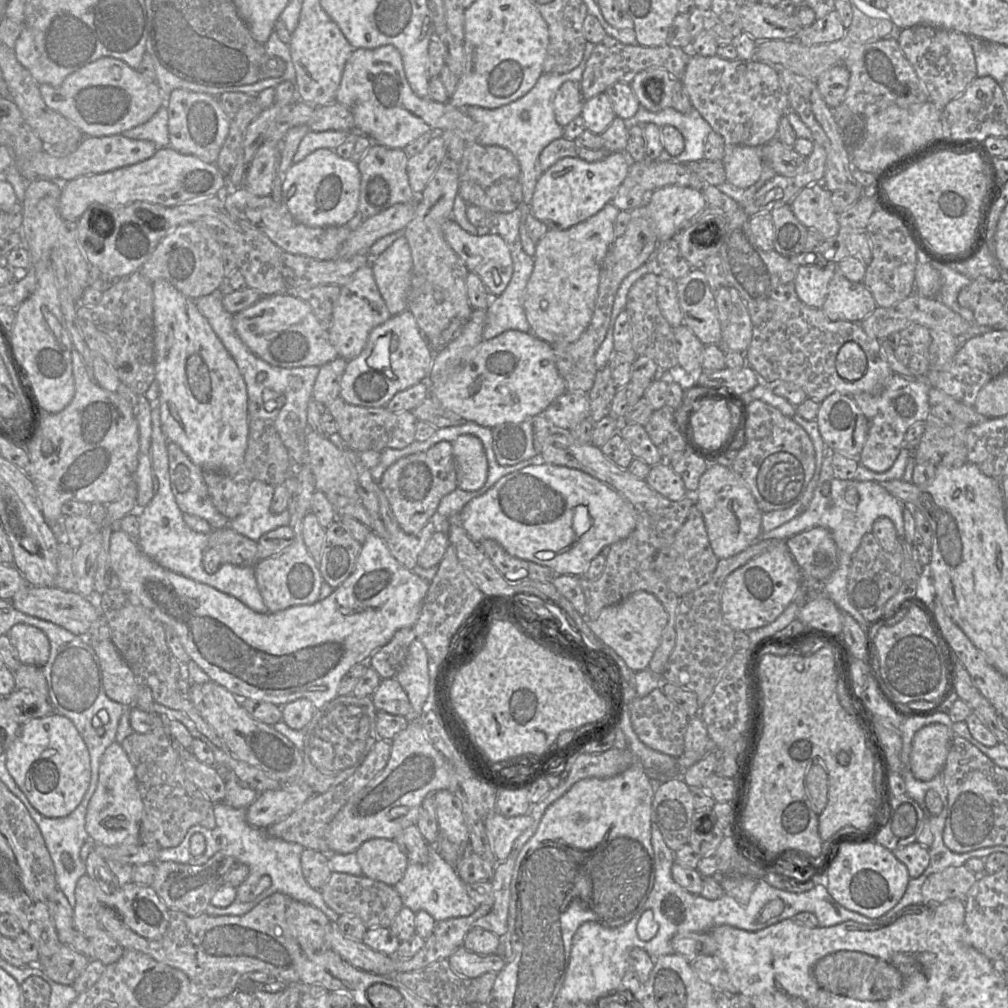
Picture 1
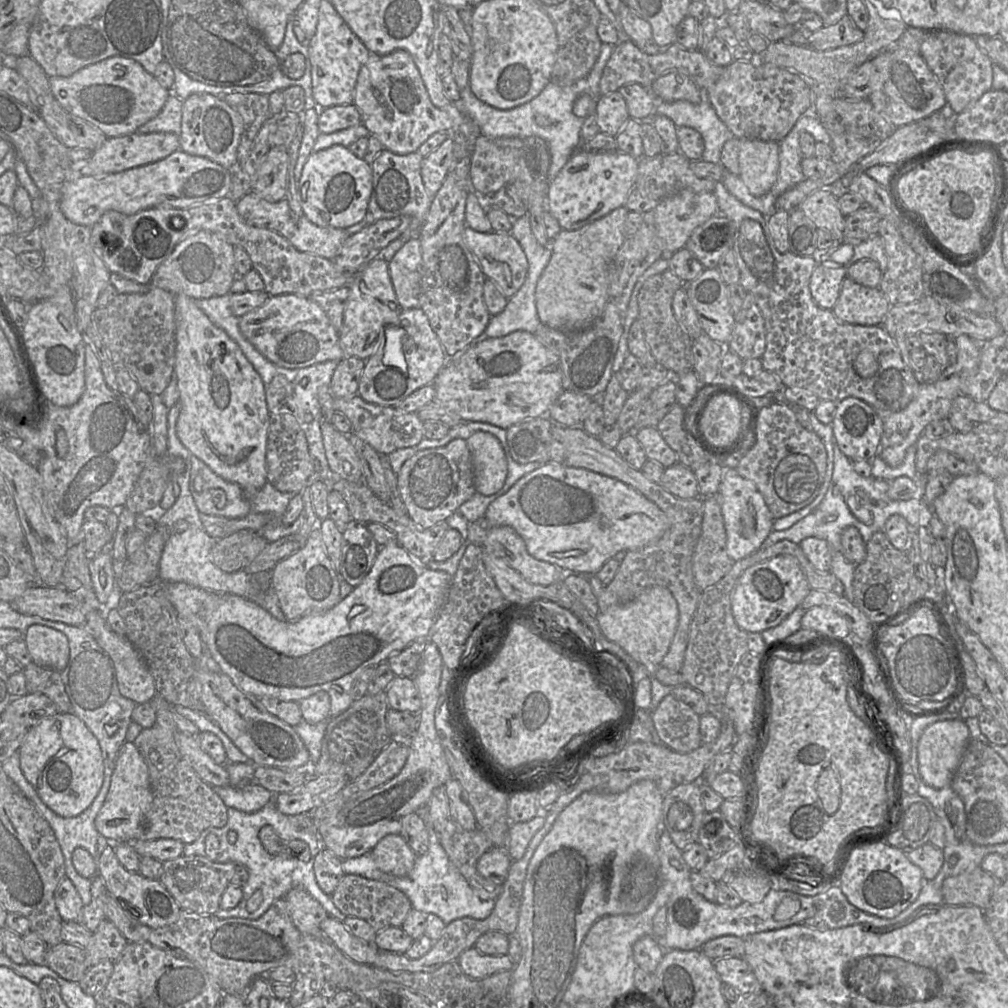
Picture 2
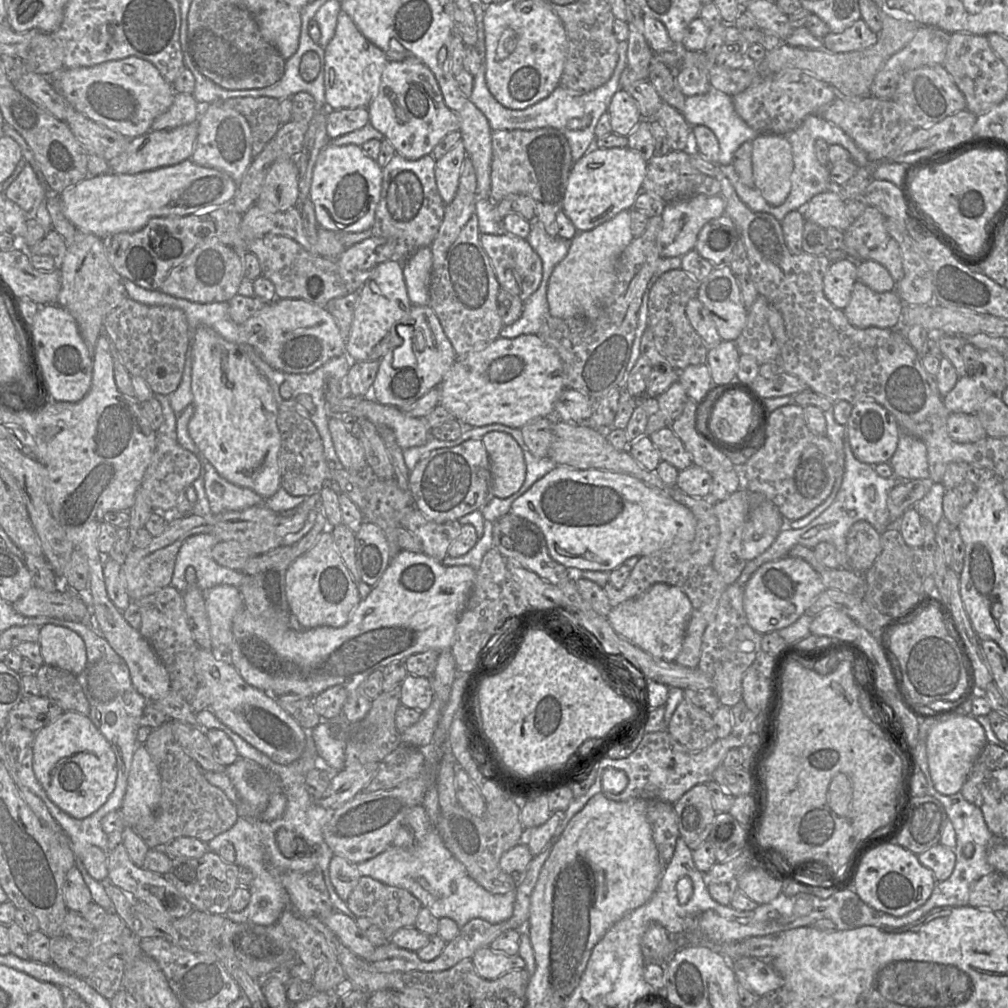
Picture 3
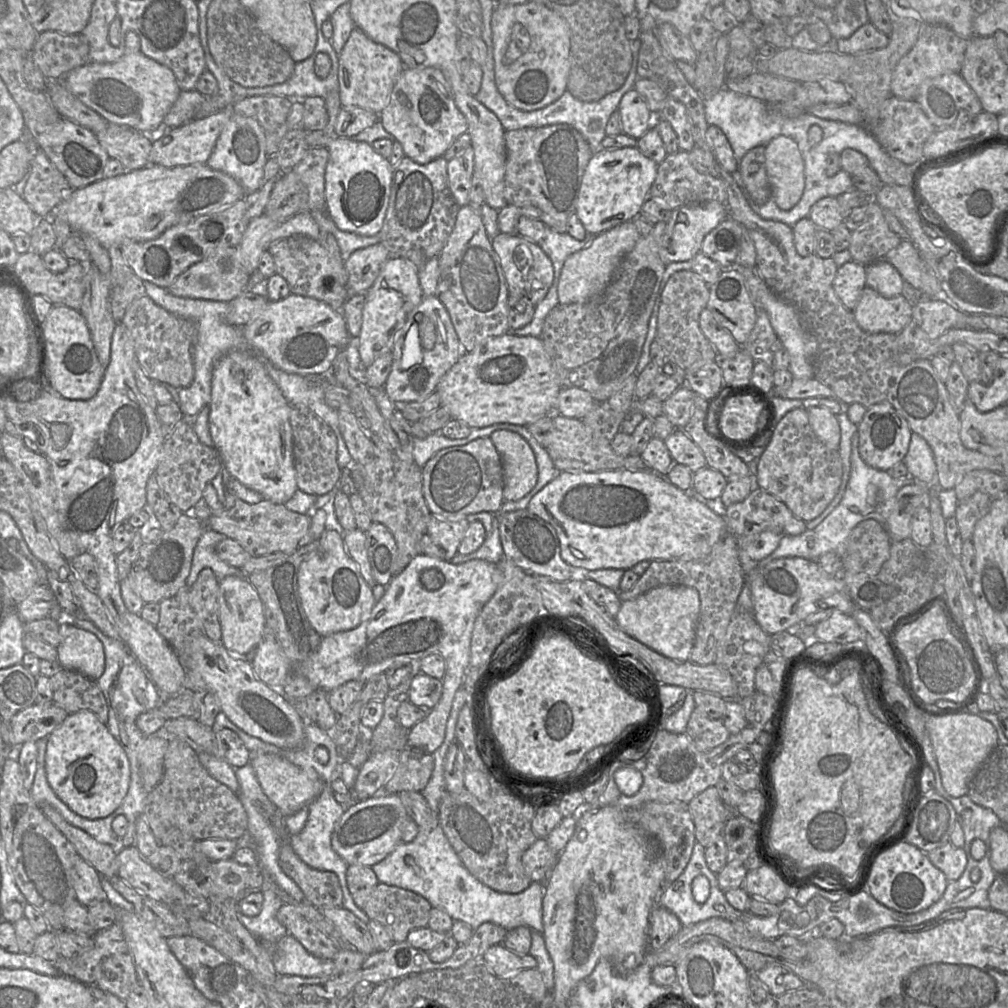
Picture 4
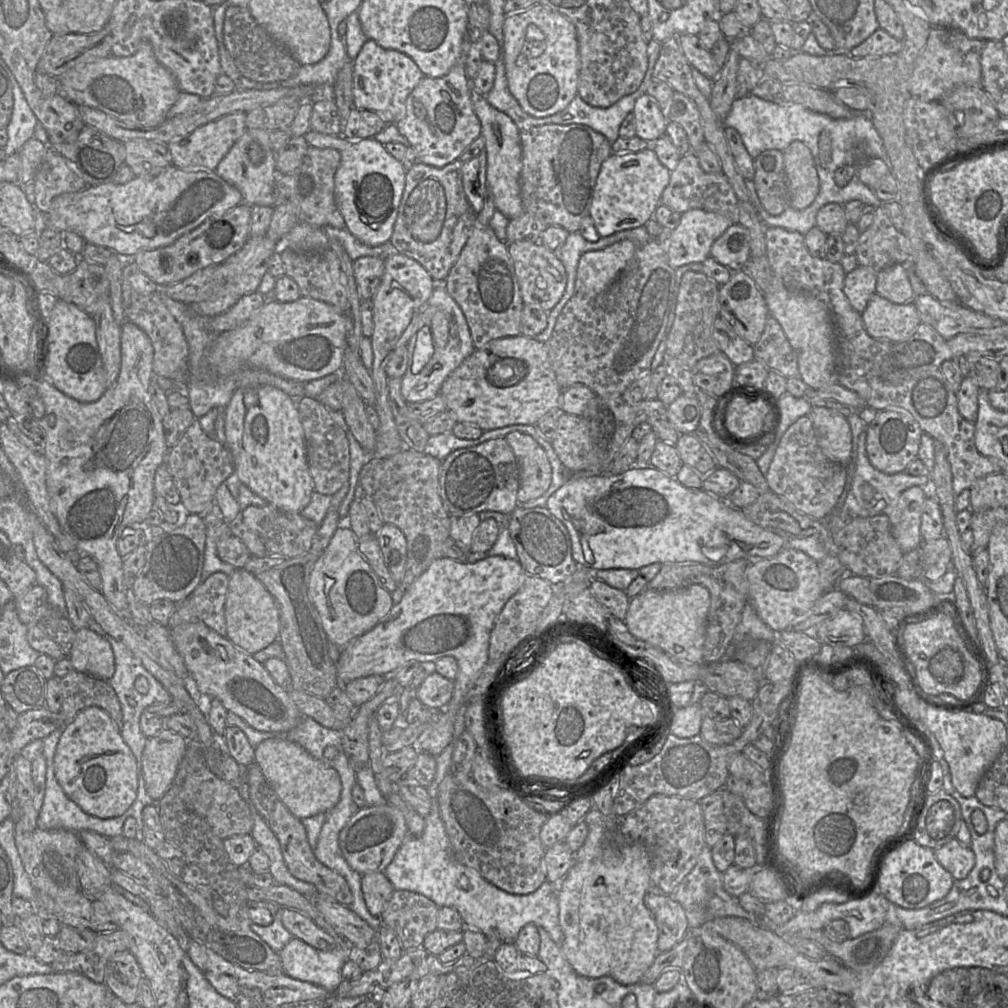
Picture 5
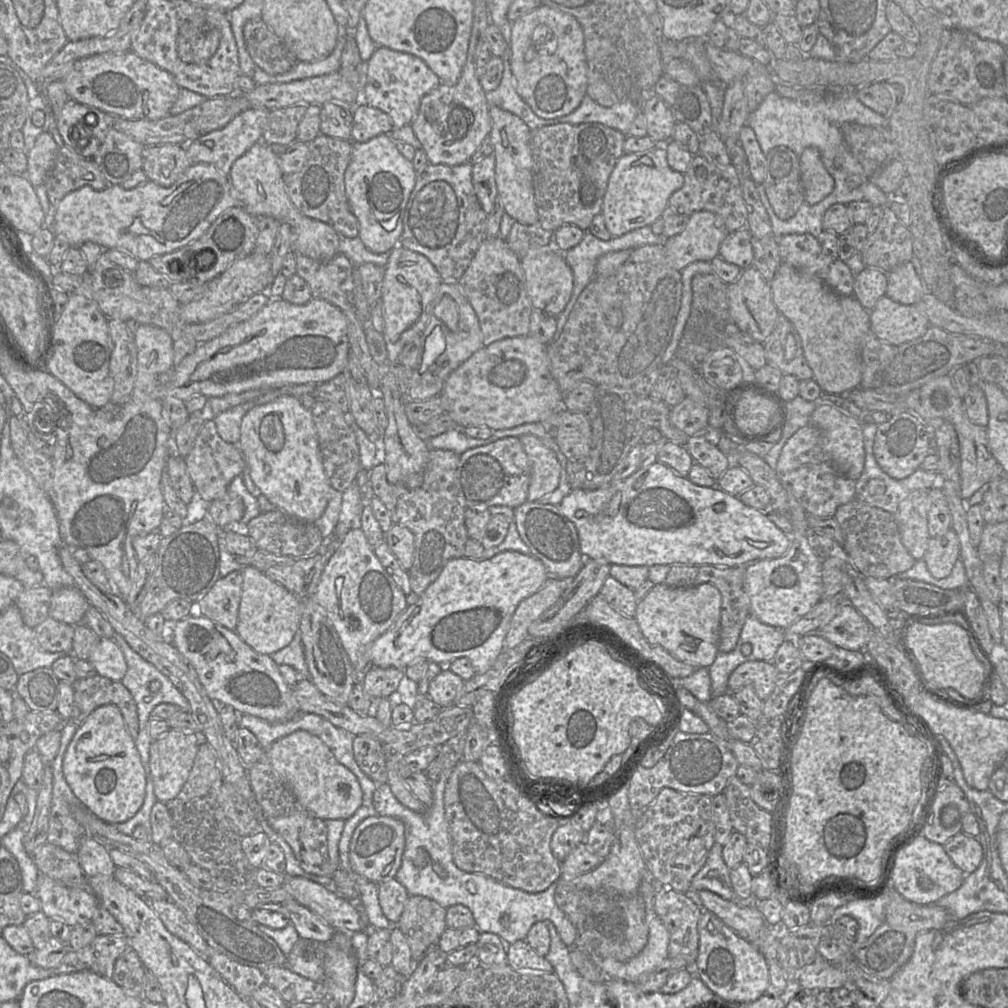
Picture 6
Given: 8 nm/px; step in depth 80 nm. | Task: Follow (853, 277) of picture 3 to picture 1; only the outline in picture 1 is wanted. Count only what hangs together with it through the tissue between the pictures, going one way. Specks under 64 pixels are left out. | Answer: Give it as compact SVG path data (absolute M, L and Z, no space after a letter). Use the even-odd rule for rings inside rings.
M835 263L826 266L806 266L798 268L795 278L796 293L806 306L821 309L829 288L829 283L837 272Z

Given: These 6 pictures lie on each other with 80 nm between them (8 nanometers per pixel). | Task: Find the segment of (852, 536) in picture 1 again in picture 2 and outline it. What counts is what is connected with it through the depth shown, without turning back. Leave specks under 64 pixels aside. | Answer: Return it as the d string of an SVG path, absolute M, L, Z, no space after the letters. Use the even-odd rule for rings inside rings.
M839 449L833 452L833 470L827 493L816 509L805 518L798 521L786 530L771 531L761 548L769 547L778 541L788 540L799 544L808 537L816 537L826 540L832 548L832 561L830 572L843 585L843 595L852 602L852 580L855 566L846 559L842 551L841 535L845 528L853 526L857 528L865 542L873 533L882 532L886 520L892 515L900 515L905 518L911 527L926 527L933 517L932 507L928 507L921 498L912 498L906 501L890 500L887 491L890 486L889 480L865 477L858 474L852 467L850 459ZM862 507L870 512L871 523L861 522L855 515L854 510Z

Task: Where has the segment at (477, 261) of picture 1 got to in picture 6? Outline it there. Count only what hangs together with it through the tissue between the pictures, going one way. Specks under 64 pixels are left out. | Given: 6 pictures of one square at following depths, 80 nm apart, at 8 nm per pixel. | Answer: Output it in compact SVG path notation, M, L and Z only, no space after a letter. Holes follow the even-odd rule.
M555 245L530 248L520 258L526 280L526 291L534 308L543 310L557 317L567 306L573 292L574 277L564 252Z

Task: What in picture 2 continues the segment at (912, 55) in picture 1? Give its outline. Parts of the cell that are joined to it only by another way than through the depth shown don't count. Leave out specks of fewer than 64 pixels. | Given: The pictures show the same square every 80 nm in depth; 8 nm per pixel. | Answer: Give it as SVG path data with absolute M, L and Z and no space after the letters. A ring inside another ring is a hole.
M941 30L927 31L919 54L940 82L945 92L947 108L956 114L992 89L994 63L979 48L973 36Z

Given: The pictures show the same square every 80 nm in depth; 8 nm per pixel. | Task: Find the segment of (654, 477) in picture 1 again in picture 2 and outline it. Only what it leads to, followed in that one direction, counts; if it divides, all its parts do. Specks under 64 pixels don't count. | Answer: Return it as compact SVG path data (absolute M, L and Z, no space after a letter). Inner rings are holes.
M681 463L665 468L659 485L679 498L700 496L694 471Z

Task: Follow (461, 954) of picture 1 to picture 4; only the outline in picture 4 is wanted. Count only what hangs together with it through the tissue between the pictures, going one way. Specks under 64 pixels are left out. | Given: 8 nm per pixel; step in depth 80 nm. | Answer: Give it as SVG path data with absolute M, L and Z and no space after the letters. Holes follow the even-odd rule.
M502 944L491 946L481 957L488 969L499 977L514 970L537 968L537 961L533 956L517 954Z

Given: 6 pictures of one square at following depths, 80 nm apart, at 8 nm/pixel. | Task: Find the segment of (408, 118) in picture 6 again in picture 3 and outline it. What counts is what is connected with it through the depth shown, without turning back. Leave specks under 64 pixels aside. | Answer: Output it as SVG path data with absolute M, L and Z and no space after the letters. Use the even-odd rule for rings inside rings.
M343 11L337 18L332 39L324 47L324 87L326 106L331 110L366 108L376 96L389 59L368 41Z

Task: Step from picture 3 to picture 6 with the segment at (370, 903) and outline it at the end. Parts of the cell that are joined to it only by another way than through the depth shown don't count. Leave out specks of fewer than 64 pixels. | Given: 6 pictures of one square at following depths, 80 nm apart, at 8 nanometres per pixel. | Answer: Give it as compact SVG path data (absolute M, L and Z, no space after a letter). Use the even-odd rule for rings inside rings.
M410 895L394 927L406 937L412 957L420 961L447 929L446 908L423 896Z

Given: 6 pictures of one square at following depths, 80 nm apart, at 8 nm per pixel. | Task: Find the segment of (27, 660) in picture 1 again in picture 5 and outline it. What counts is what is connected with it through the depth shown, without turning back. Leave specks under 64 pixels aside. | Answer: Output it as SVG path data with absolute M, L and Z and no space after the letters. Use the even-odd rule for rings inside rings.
M88 628L75 631L68 660L74 671L86 673L108 681L115 672L115 659L111 644Z

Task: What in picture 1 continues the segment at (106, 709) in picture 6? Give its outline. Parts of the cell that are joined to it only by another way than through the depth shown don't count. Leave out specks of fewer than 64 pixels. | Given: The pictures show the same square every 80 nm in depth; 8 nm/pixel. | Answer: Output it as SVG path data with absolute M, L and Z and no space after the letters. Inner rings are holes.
M52 713L25 722L5 754L8 772L29 803L42 815L68 816L84 799L89 787L91 759L85 741L69 718Z

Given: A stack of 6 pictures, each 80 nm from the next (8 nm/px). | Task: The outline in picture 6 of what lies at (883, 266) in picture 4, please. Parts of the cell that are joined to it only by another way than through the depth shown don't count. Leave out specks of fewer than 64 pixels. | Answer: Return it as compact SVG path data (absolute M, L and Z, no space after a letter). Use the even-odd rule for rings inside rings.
M910 262L899 265L887 273L885 296L904 305L916 305L926 289Z

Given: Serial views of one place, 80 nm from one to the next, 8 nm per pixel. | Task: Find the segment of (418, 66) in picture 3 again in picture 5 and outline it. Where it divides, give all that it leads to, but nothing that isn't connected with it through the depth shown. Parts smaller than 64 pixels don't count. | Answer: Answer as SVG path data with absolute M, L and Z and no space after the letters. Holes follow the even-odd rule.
M458 62L445 76L439 78L425 76L412 90L406 100L405 116L395 125L406 137L409 146L415 150L419 163L442 167L454 162L481 135L481 123L473 109L472 94L471 79L466 75L461 62Z

